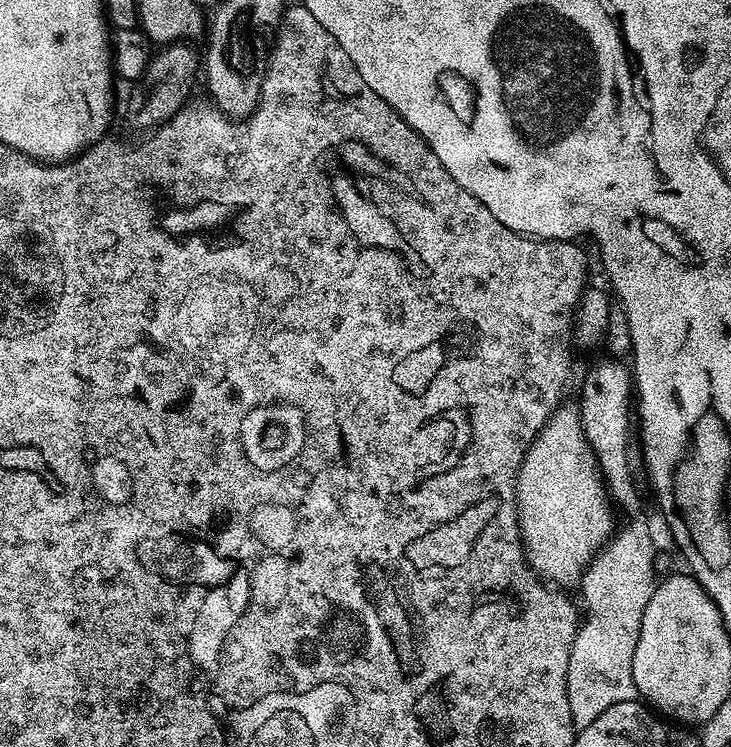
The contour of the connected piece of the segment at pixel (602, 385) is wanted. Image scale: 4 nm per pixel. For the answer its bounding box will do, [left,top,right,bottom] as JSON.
[566,360,658,730]

